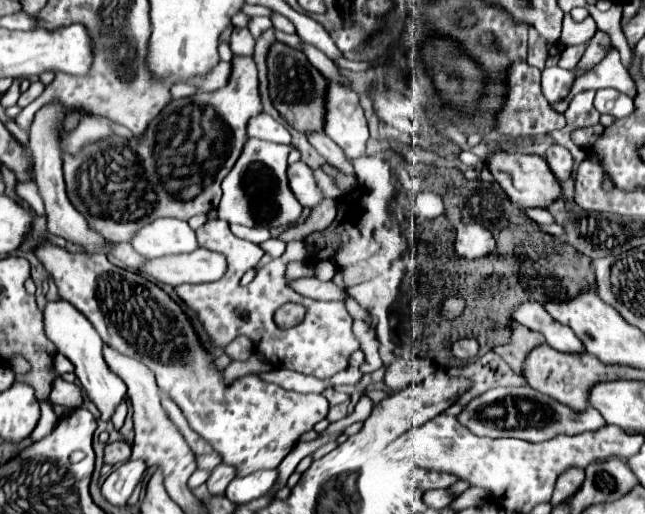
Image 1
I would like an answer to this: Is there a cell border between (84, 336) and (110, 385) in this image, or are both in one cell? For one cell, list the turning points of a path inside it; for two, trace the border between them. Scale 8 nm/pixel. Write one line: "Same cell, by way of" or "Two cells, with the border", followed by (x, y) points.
Same cell, by way of (94, 360)

